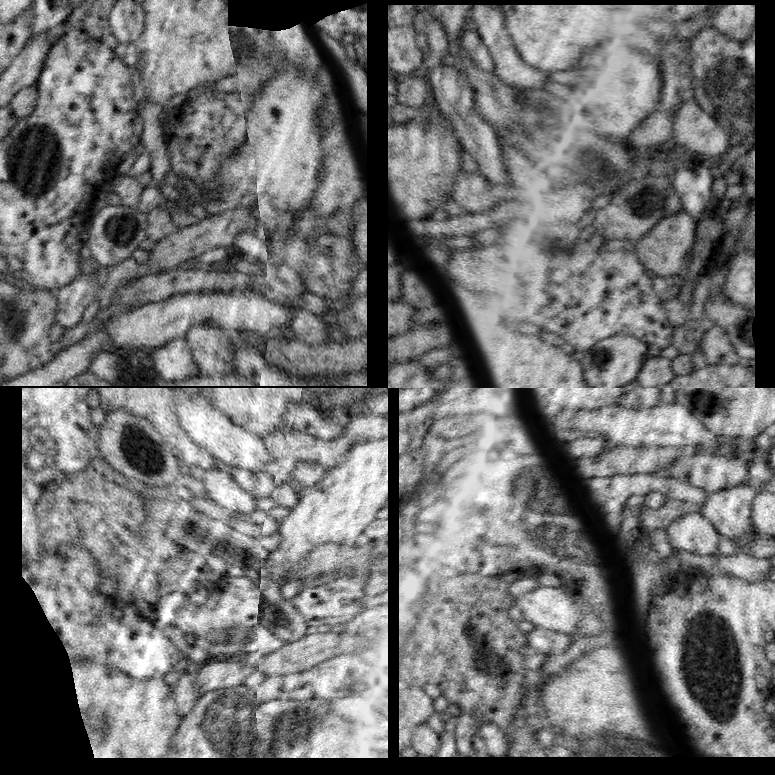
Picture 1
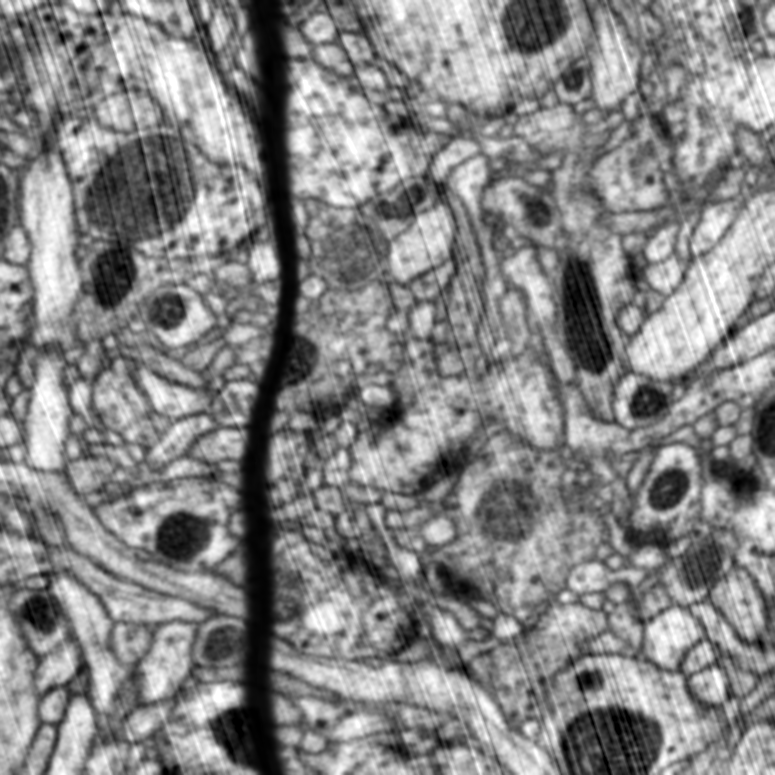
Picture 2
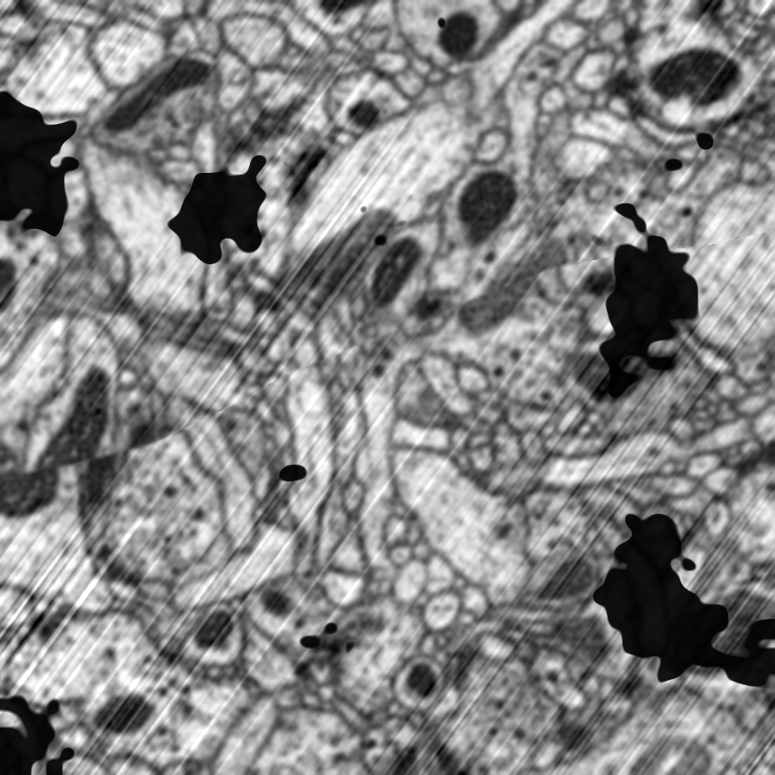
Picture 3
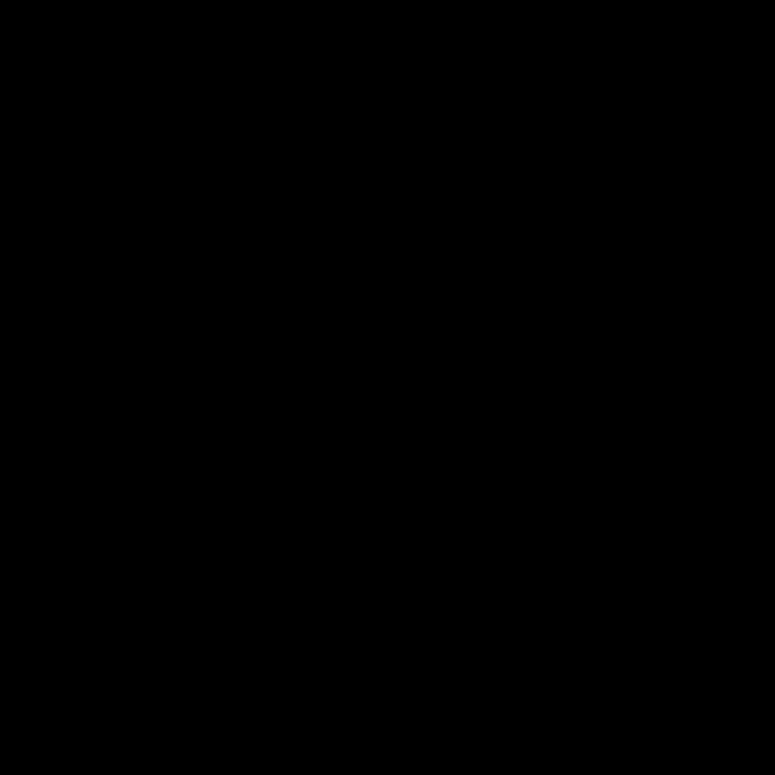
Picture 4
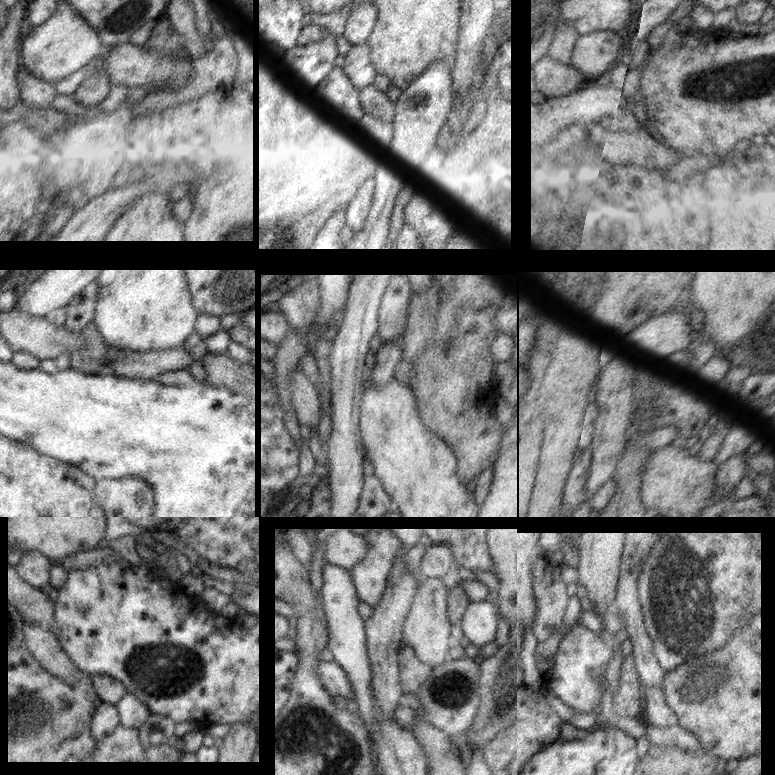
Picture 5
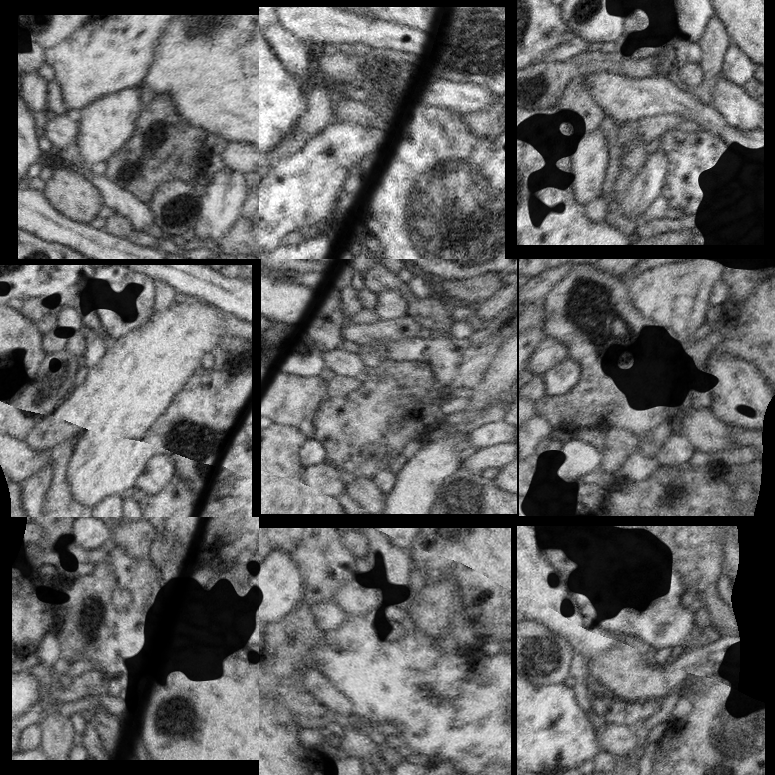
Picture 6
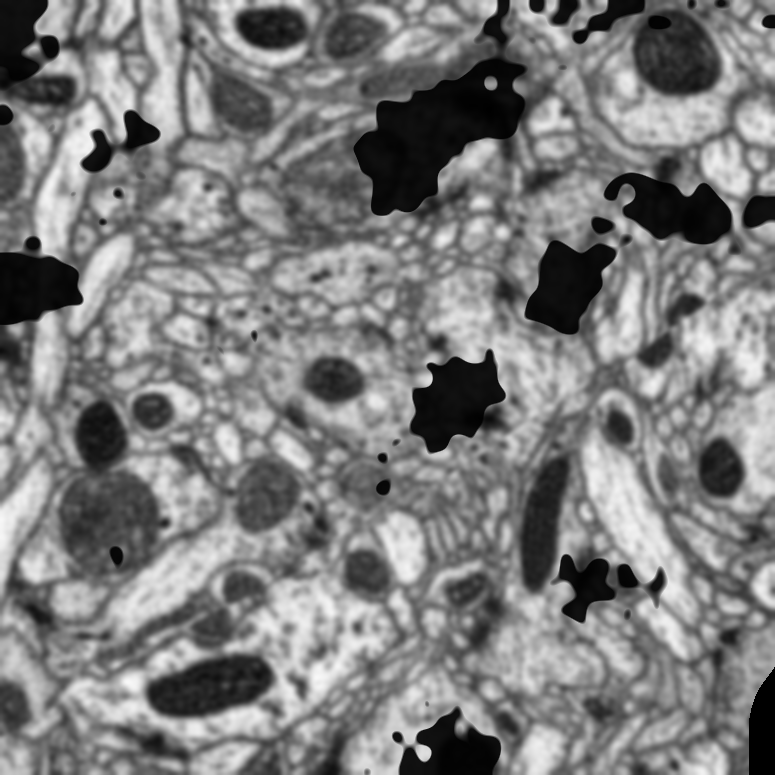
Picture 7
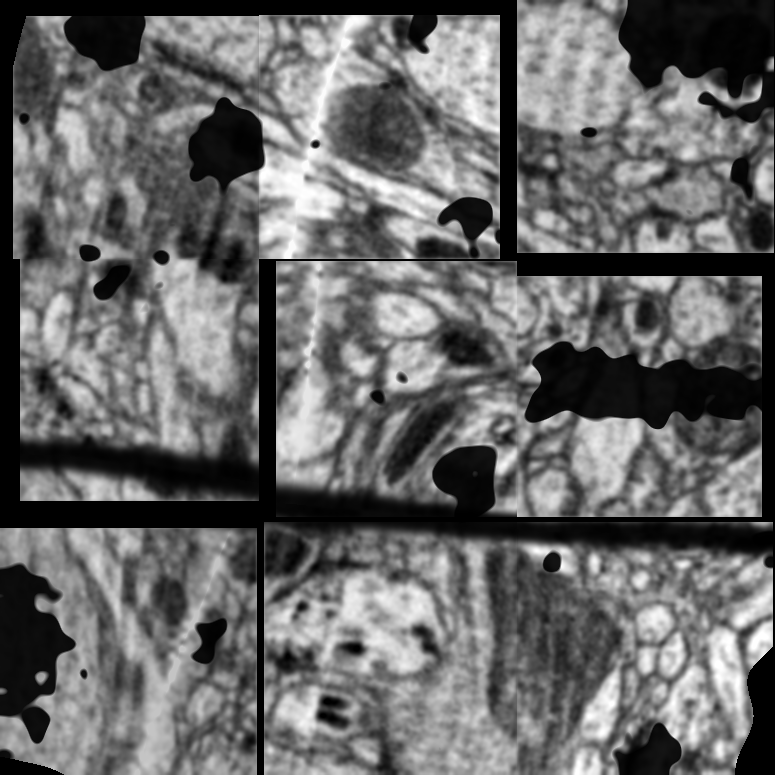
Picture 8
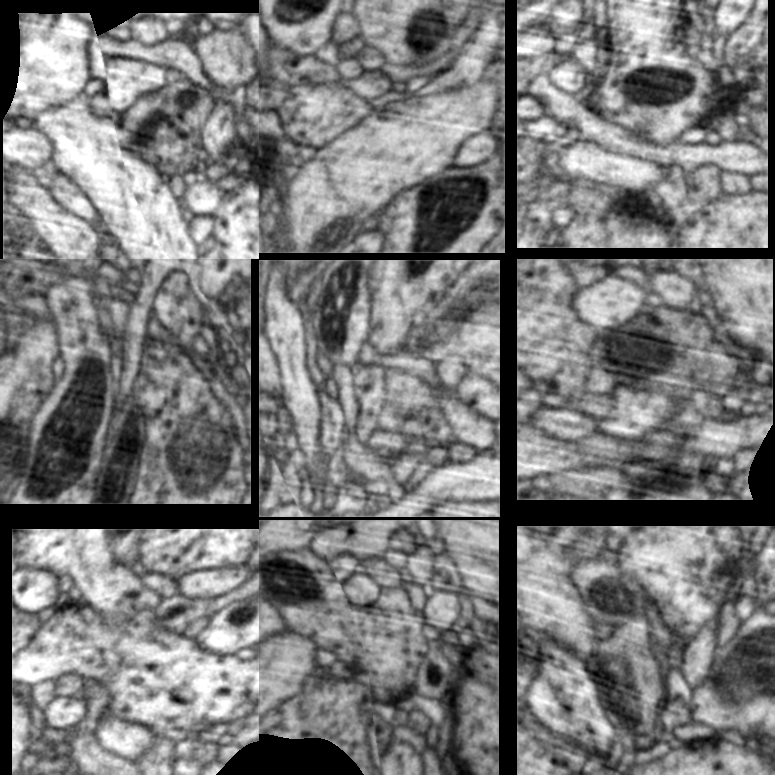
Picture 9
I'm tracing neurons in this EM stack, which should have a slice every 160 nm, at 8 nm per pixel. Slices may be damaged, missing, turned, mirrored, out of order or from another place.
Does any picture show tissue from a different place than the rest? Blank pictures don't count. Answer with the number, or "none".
8

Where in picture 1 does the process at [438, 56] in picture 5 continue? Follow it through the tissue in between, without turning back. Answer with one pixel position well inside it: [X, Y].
[745, 389]

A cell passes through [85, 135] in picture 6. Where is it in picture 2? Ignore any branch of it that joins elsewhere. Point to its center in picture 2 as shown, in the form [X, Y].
[668, 637]

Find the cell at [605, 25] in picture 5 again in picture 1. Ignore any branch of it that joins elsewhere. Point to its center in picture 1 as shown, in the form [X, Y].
[729, 509]

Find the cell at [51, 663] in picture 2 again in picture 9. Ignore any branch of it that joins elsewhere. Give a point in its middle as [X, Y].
[243, 625]

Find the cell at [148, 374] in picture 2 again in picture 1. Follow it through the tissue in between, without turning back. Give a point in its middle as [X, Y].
[178, 358]

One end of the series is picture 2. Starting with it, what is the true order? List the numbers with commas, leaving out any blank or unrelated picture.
2, 7, 6, 9, 3, 1, 5

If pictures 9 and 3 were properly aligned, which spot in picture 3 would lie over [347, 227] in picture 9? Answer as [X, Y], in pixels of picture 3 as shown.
[389, 218]

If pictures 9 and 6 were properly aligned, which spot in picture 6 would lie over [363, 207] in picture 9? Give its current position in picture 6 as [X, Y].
[200, 367]

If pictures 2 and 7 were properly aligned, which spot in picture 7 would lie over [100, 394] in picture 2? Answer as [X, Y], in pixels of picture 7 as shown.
[103, 327]

